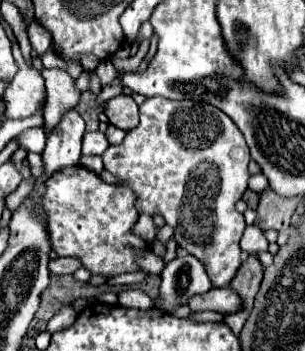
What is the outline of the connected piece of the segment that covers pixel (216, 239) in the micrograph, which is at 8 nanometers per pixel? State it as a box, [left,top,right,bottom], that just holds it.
[101,97,249,287]

